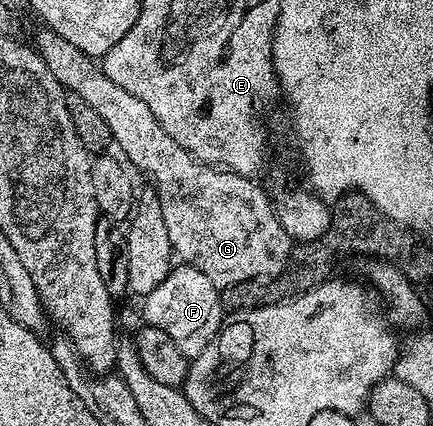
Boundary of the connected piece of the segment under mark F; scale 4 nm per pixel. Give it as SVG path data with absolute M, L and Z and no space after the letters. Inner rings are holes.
M186 263L172 268L170 275L142 302L146 324L169 338L185 356L194 359L205 351L225 324L220 290L201 271Z

